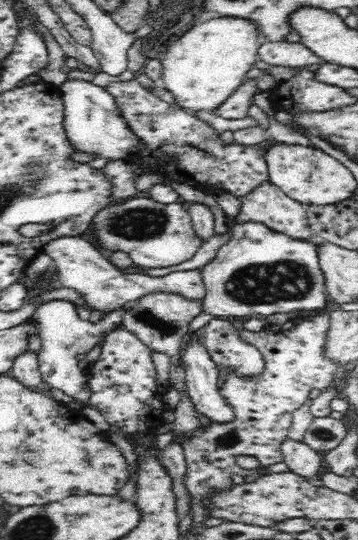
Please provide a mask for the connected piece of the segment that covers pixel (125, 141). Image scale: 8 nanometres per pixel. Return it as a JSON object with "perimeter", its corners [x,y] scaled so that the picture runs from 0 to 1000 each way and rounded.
{"perimeter":[[[184,146],[165,161],[179,191],[176,230],[207,281],[246,281],[265,285],[265,293],[307,293],[316,298],[366,293],[385,278],[397,278],[397,261],[358,235],[324,196],[324,183],[296,161],[209,146]]]}

